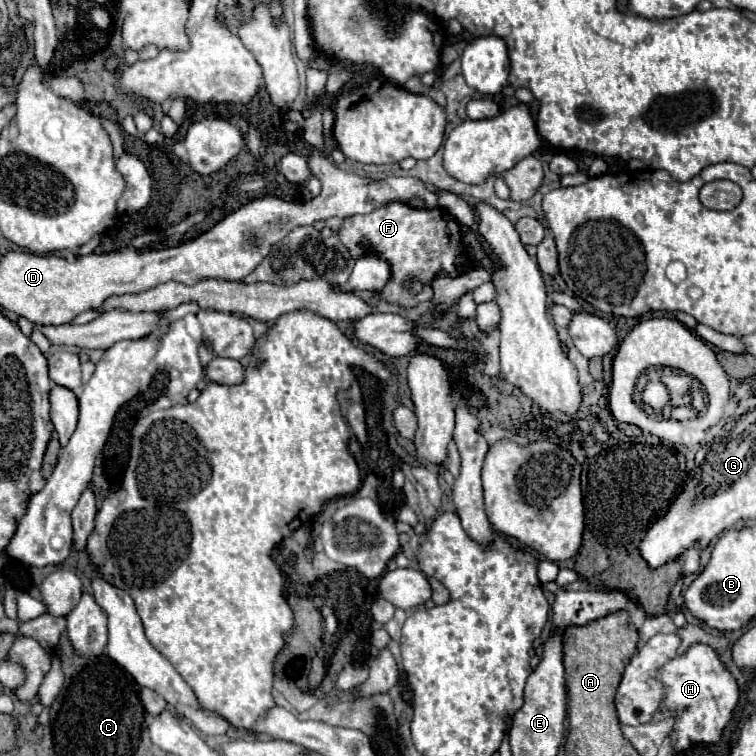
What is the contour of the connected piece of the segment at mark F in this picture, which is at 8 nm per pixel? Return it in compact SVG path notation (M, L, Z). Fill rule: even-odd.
M388 202L370 214L364 216L350 216L344 218L340 230L336 232L342 246L348 248L350 256L354 260L376 254L384 258L390 264L392 278L388 284L378 290L384 302L396 304L398 308L414 308L420 302L428 302L434 296L432 282L440 274L448 276L462 276L464 266L458 264L458 256L466 254L466 248L462 244L462 230L458 220L444 208L426 210L426 208L414 208L404 202ZM408 280L416 280L422 284L420 292L412 292L408 286Z

